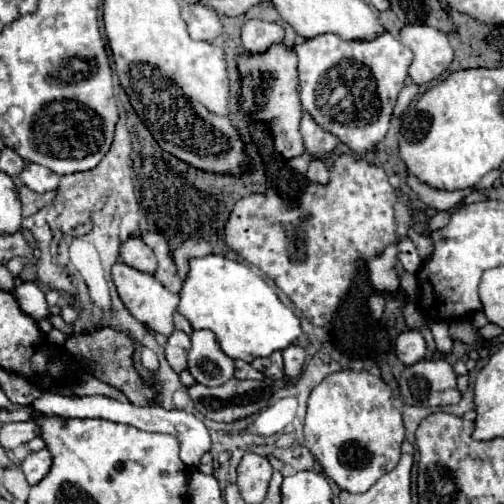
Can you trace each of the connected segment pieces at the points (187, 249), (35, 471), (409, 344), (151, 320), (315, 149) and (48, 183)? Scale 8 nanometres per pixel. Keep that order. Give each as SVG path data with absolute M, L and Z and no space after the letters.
M184 240L174 252L172 252L172 258L174 258L174 264L176 264L176 270L178 270L178 276L184 280L186 274L188 274L188 260L190 258L196 258L196 256L208 256L212 252L210 244L206 240Z
M46 448L28 454L26 460L20 464L20 468L26 474L26 480L28 480L30 486L38 484L48 474L50 466L52 466L52 458L50 458L50 452Z
M406 330L396 338L396 358L404 366L412 366L420 362L426 354L426 342L420 332L416 330Z
M116 262L112 266L112 280L116 284L116 290L120 294L120 300L124 302L124 306L128 308L128 312L144 322L150 330L158 332L158 334L172 334L174 332L174 324L172 324L172 314L178 306L178 296L168 292L152 274L146 274L146 272L140 272L124 262Z
M306 112L300 122L300 134L304 138L304 148L310 158L324 158L332 154L338 146L338 140L332 134L328 134L324 128L316 126L316 122L312 122L310 114Z
M28 162L24 166L24 170L20 172L20 180L24 186L28 186L34 192L50 192L50 190L56 190L60 176L54 174L52 170L48 170L46 166Z

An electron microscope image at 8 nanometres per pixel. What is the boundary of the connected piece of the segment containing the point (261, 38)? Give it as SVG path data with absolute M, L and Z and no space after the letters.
M248 20L242 26L242 46L248 52L266 50L274 42L284 40L284 26L262 20Z

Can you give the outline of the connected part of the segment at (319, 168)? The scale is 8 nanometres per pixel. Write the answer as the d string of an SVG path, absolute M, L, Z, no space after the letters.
M310 160L310 168L308 168L306 176L308 176L308 180L314 182L314 184L326 186L326 184L330 182L330 172L328 172L324 160Z

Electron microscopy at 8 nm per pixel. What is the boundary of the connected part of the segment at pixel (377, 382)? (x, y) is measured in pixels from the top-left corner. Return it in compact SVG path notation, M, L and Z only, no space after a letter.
M342 370L326 376L312 390L308 398L308 414L304 420L304 436L308 450L322 464L328 478L332 478L346 492L366 492L400 460L400 444L404 440L402 412L390 386L380 376L356 370Z

